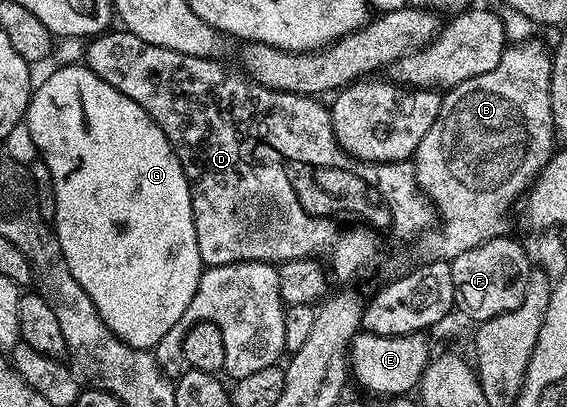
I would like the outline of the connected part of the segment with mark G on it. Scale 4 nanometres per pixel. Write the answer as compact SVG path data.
M63 65L58 68L43 84L36 86L31 92L31 100L27 106L25 122L29 133L33 133L36 152L41 156L41 162L47 166L51 174L51 184L55 190L55 218L53 220L53 230L59 239L61 253L65 253L65 261L69 265L69 273L89 293L89 301L97 305L97 313L109 325L109 329L119 339L126 341L131 347L141 347L144 349L154 349L157 341L181 321L181 313L185 313L185 305L193 301L193 293L197 289L197 281L203 276L204 266L201 261L201 253L197 249L197 233L193 229L193 209L191 208L191 190L187 184L185 173L181 169L181 161L177 161L177 153L173 145L161 133L161 129L137 105L137 101L129 101L113 85L101 81L90 71L86 65Z

